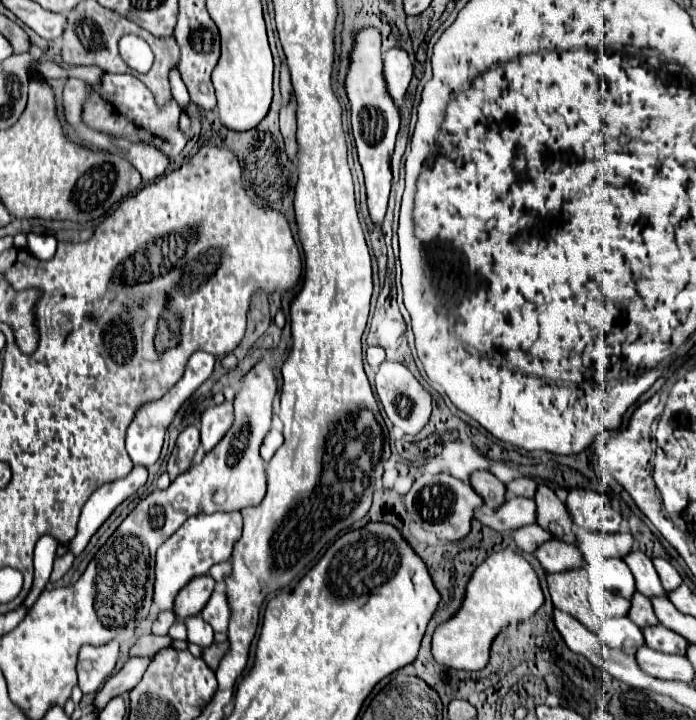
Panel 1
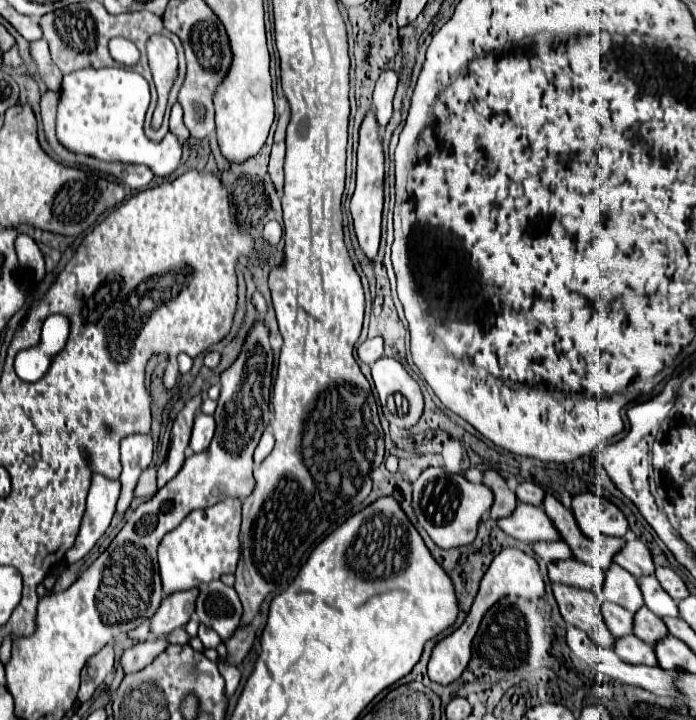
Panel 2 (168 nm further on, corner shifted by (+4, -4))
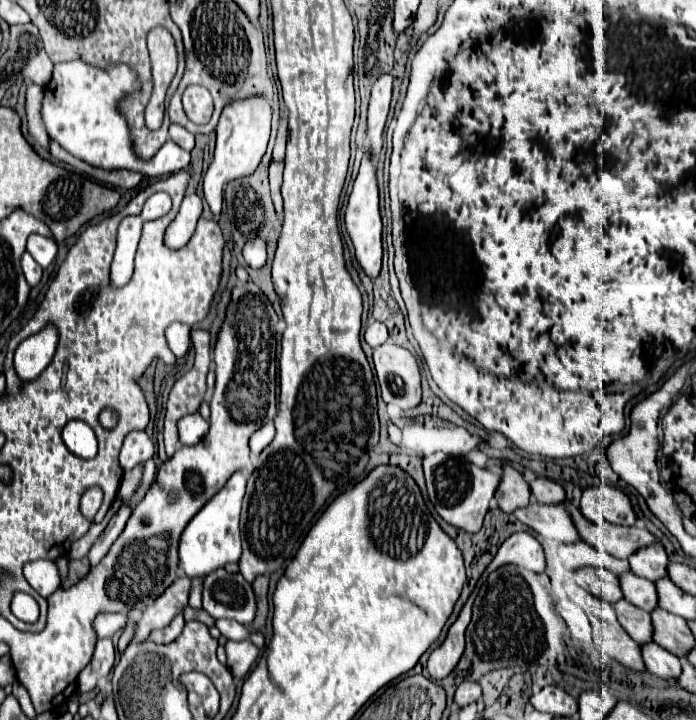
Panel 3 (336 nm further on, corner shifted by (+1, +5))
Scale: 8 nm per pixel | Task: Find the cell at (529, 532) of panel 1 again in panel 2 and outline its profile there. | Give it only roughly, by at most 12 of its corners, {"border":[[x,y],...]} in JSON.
{"border":[[538,541],[532,549],[540,559],[572,557],[564,541]]}

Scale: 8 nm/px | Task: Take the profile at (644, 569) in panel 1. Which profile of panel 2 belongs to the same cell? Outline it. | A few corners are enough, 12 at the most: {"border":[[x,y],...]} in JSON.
{"border":[[654,575],[638,577],[644,605],[658,617],[678,617],[674,599]]}

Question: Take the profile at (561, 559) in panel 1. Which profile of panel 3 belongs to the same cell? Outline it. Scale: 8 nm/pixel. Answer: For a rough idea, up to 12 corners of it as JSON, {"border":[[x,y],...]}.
{"border":[[607,570],[575,572],[581,588],[609,604],[623,598],[619,578]]}

